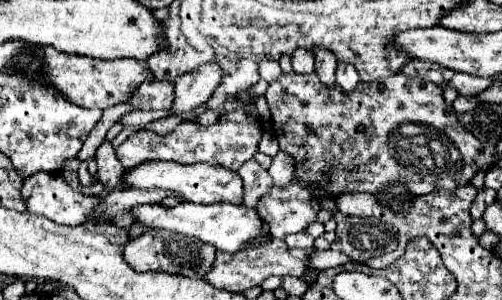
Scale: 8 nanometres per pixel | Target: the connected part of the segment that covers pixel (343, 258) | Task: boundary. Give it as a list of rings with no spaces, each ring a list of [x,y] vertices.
[[[316,250],[314,256],[310,258],[310,264],[316,270],[326,270],[326,268],[334,268],[334,266],[346,266],[346,264],[350,264],[350,258],[346,254],[334,252],[334,250],[324,250],[324,252]]]

